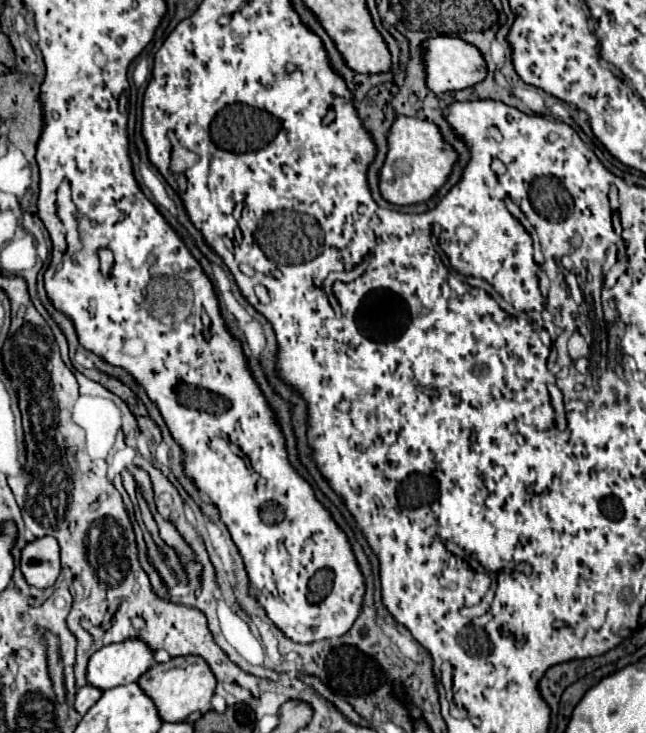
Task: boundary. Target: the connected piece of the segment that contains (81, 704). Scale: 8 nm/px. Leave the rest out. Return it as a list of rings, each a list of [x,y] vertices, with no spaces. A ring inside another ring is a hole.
[[[86,685],[86,687],[80,687],[78,693],[76,693],[76,701],[74,701],[74,709],[80,713],[80,715],[86,715],[86,711],[100,699],[100,691]]]

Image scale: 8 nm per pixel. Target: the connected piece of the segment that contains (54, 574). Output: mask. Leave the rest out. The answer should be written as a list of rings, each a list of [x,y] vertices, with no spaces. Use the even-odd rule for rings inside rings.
[[[40,537],[22,547],[20,571],[30,587],[52,587],[60,573],[60,547],[54,537]]]

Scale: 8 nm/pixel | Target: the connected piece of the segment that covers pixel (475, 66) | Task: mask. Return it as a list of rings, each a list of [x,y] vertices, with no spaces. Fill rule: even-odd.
[[[440,35],[440,37],[426,39],[420,45],[424,49],[426,87],[434,93],[446,93],[446,91],[458,91],[458,89],[474,87],[476,83],[480,83],[486,77],[486,63],[482,59],[482,53],[474,45],[470,45],[458,37]]]

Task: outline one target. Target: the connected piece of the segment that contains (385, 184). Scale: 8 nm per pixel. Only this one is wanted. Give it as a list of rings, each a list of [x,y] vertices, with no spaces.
[[[396,115],[388,133],[386,161],[378,173],[380,195],[392,205],[412,205],[430,199],[446,181],[456,161],[456,153],[446,145],[434,123]]]

